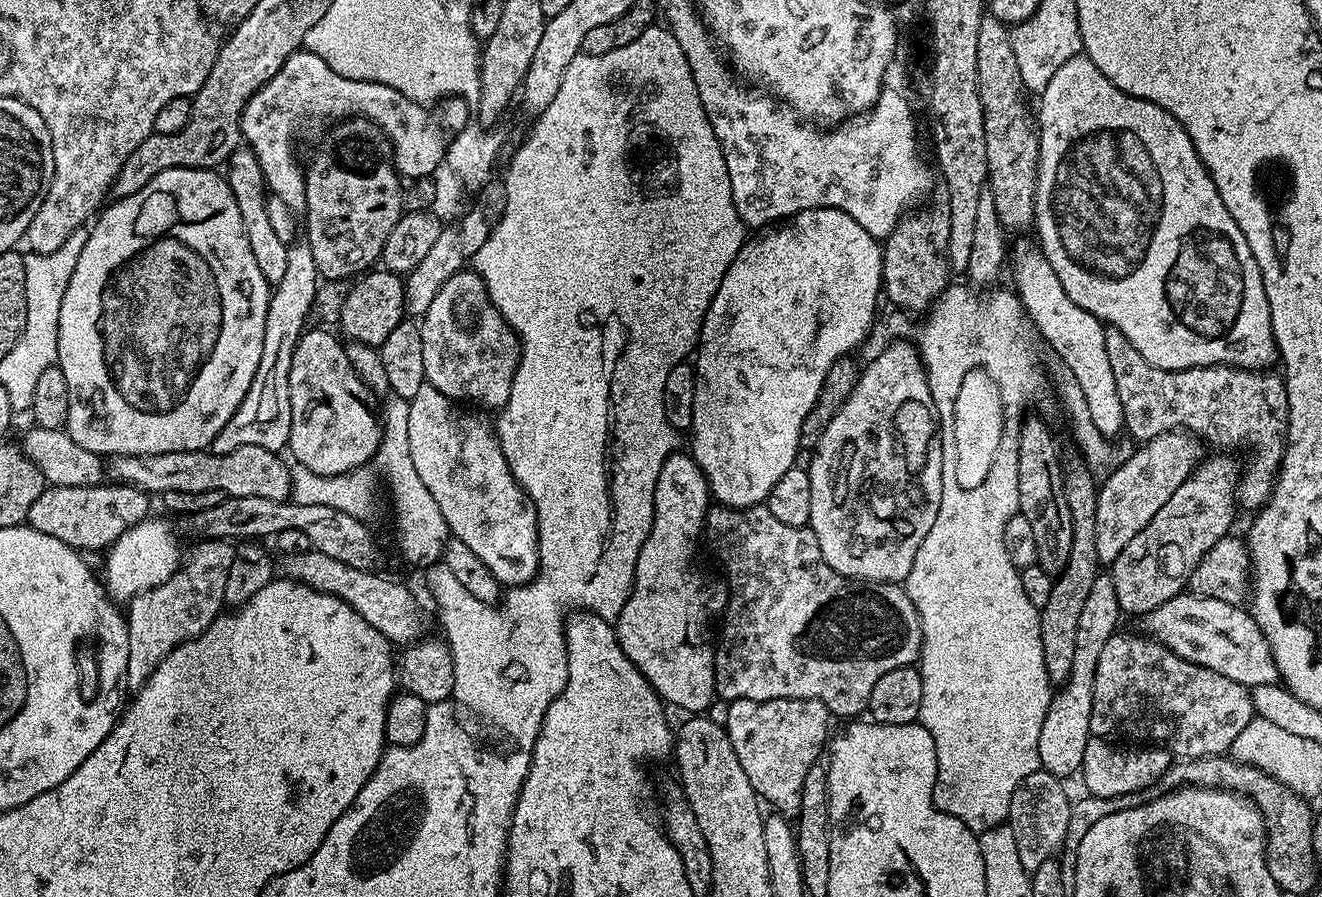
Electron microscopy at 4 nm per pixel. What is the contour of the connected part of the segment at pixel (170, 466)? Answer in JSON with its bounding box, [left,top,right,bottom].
[106,446,292,500]

